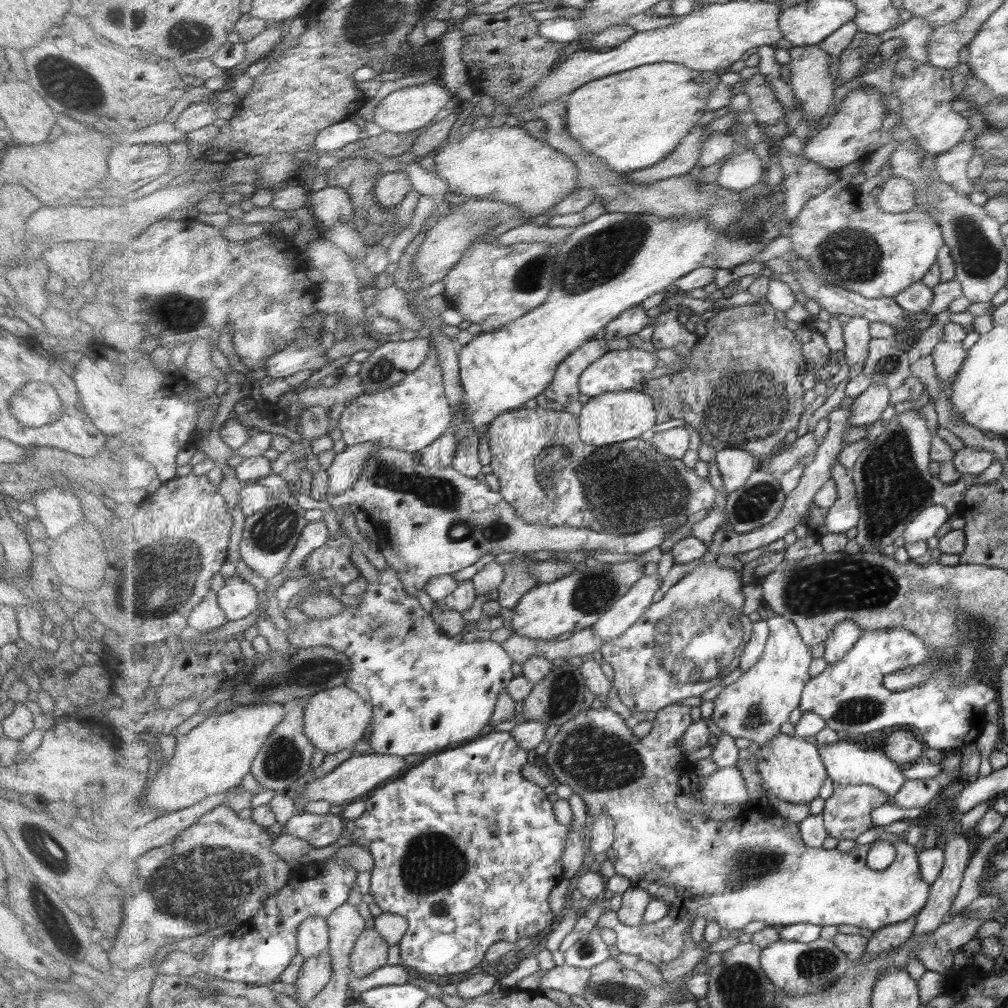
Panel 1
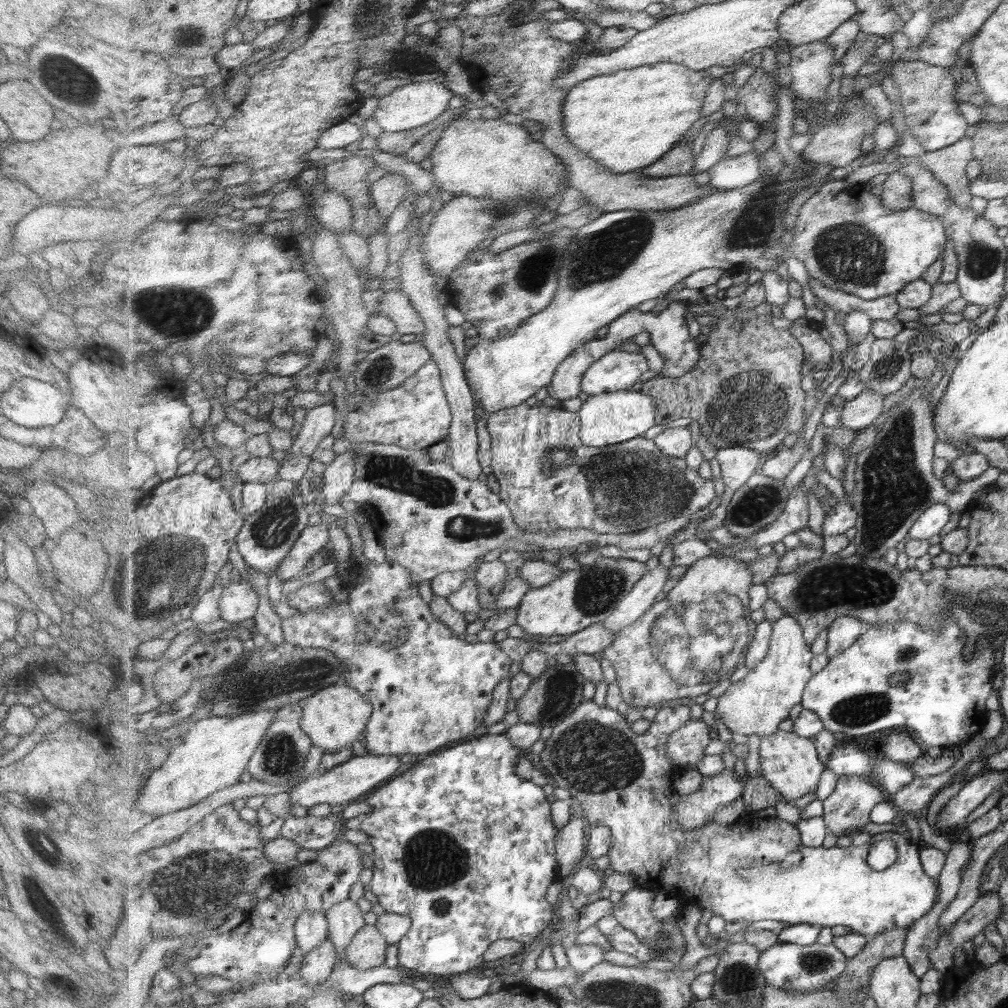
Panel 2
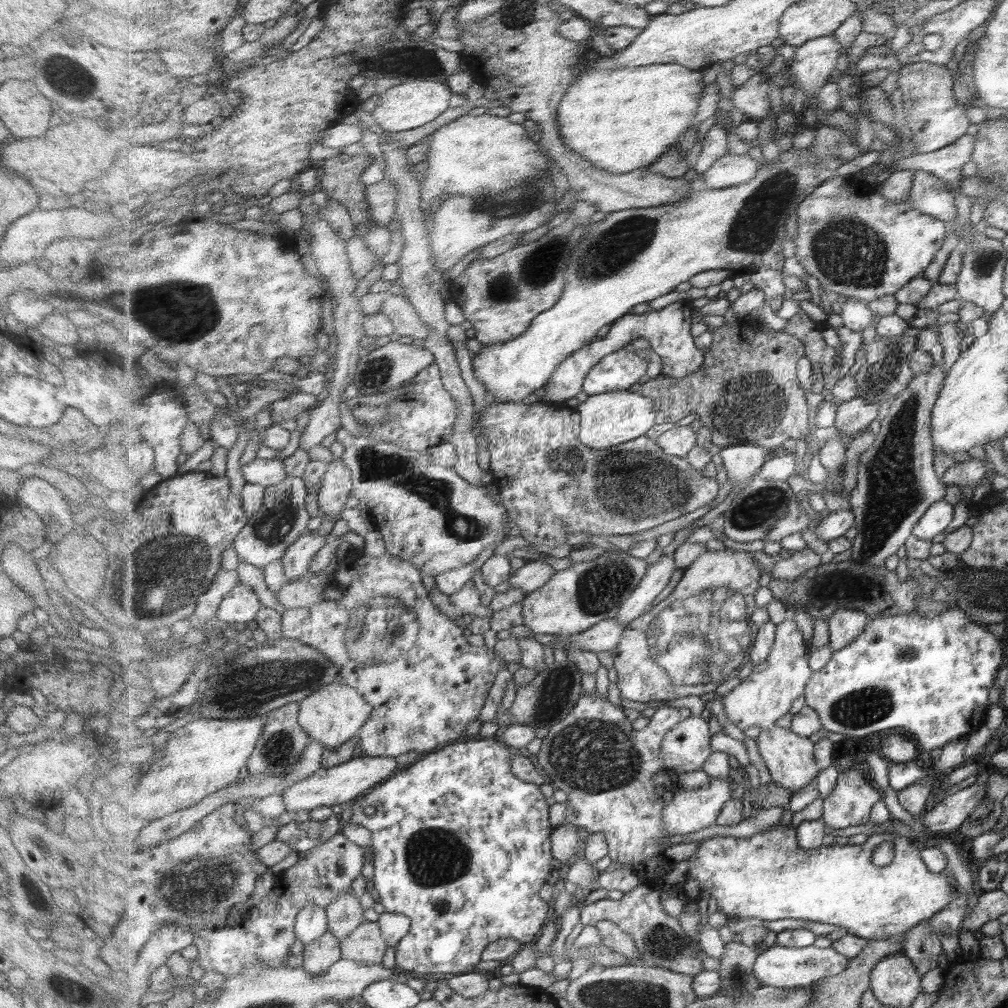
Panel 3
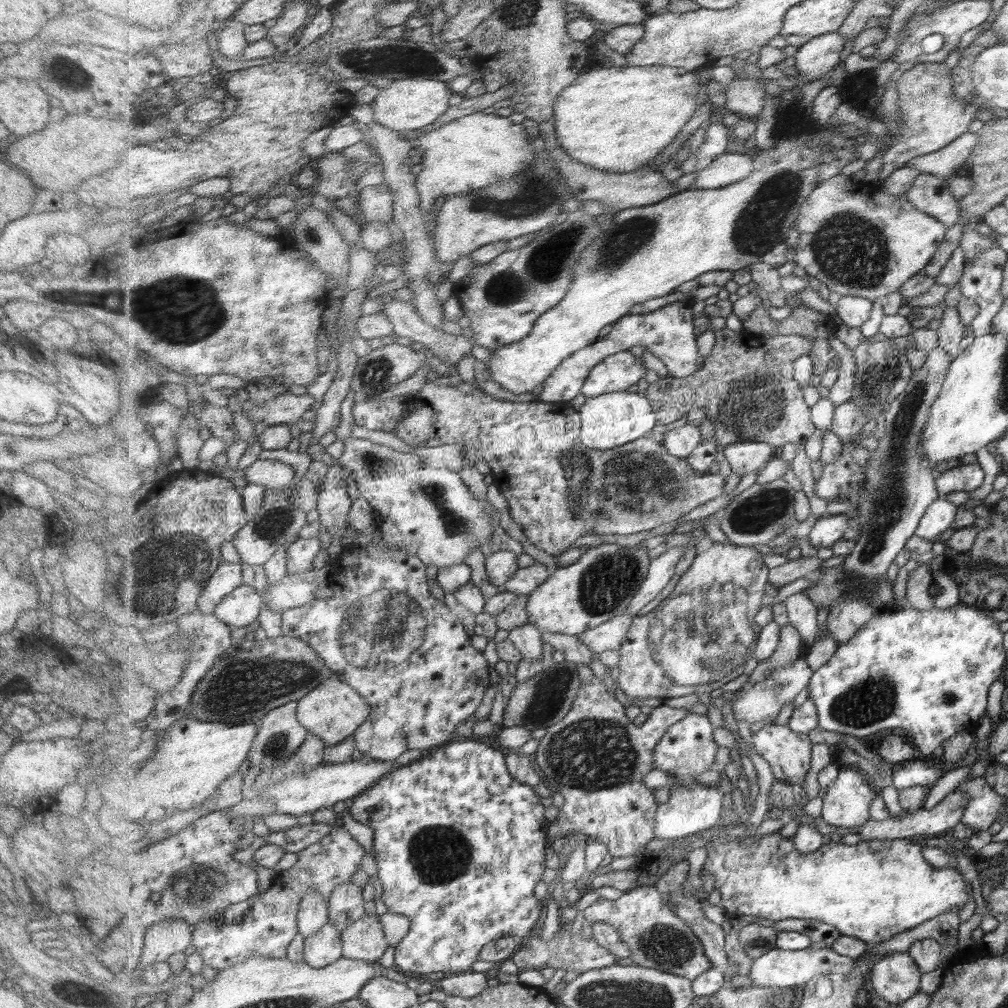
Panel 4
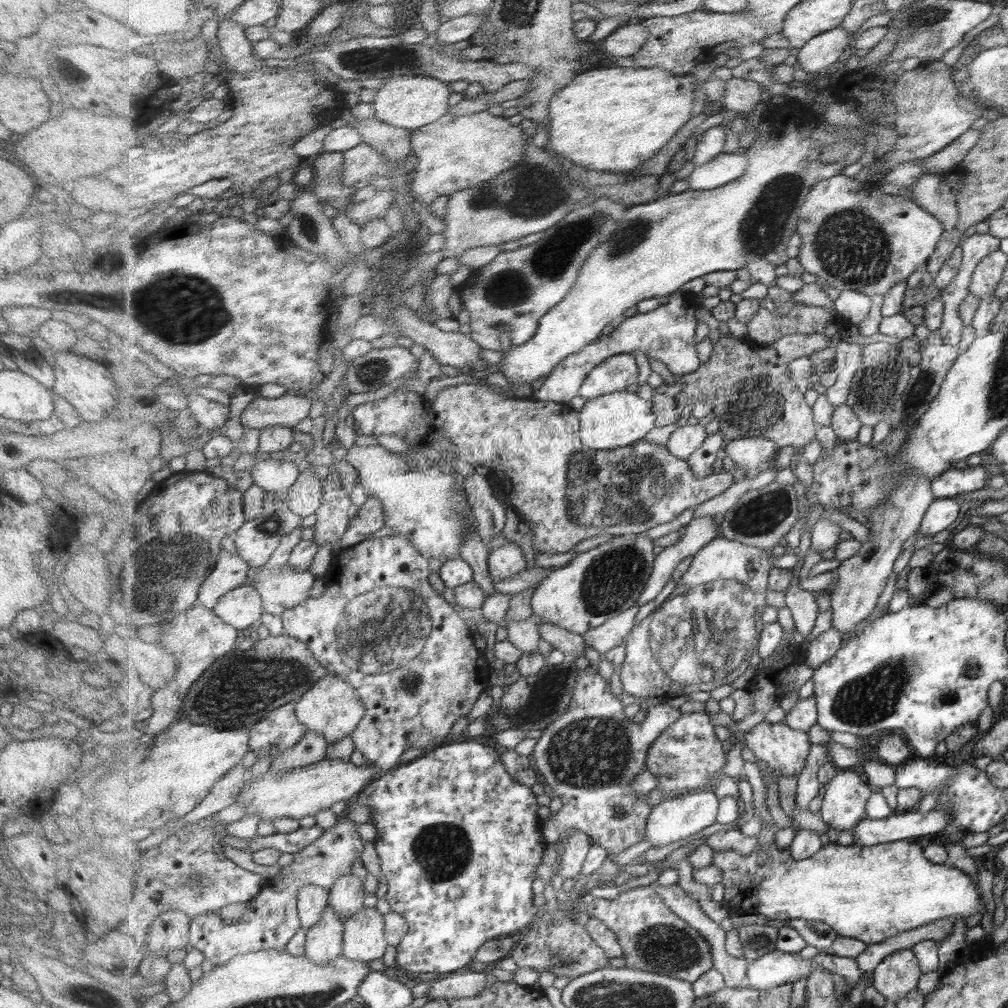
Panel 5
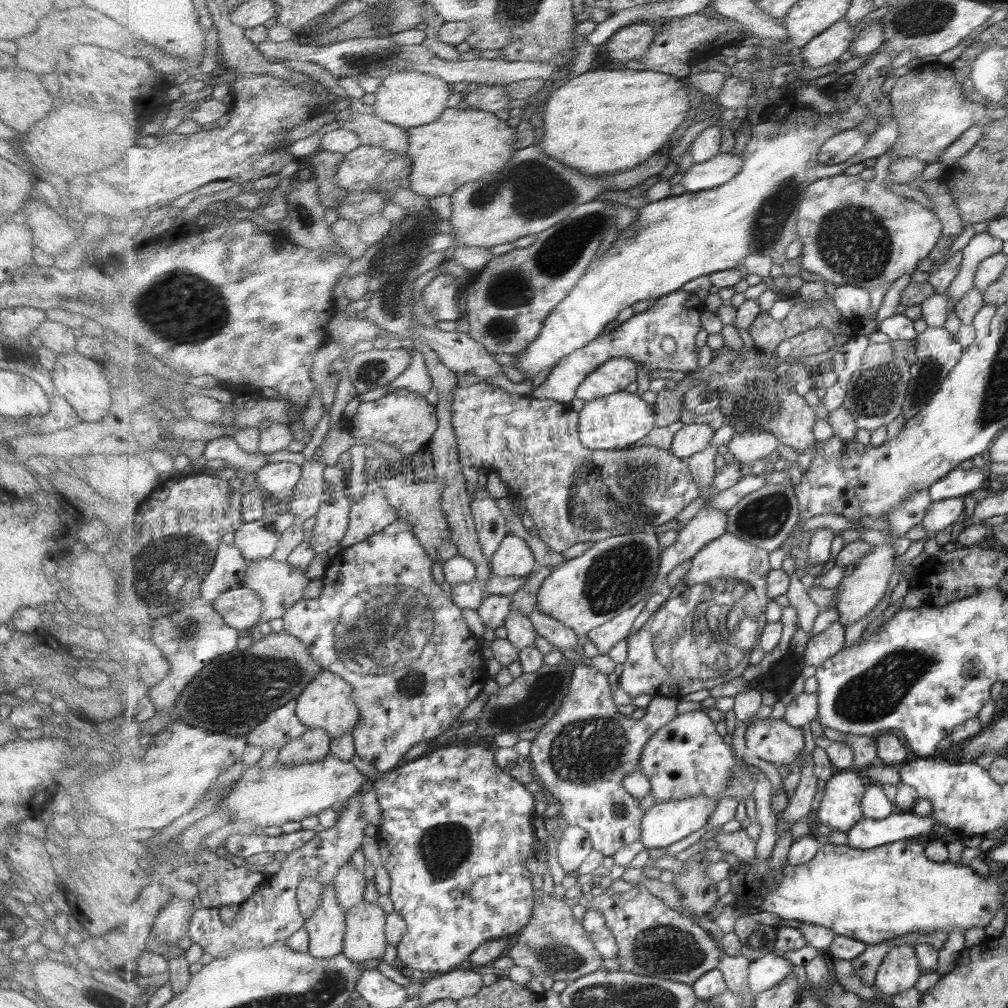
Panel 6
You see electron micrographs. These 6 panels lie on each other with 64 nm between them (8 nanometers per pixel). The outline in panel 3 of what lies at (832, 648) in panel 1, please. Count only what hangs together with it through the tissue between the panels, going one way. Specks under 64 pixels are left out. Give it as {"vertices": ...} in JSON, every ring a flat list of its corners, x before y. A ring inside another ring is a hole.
{"vertices":[[849,607,837,609,828,620,829,642,833,647,833,652,853,643,865,632,866,626,871,621,867,611]]}

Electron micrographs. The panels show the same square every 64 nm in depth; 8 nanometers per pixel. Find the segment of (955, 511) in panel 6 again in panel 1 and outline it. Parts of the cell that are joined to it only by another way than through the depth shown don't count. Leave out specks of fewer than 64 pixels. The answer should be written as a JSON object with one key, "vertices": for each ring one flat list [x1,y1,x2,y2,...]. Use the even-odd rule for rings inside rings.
{"vertices":[[935,504,926,508,913,522,907,524,903,538,905,542,929,540,949,522,954,515,943,505]]}

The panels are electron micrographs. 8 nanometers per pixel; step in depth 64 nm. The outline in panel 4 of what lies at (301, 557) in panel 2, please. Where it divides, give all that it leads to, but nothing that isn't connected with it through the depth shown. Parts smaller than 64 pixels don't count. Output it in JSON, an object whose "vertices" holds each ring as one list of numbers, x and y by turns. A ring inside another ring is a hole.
{"vertices":[[319,537,299,538,292,543,287,552,288,574,301,574,315,568,315,558,321,552]]}

